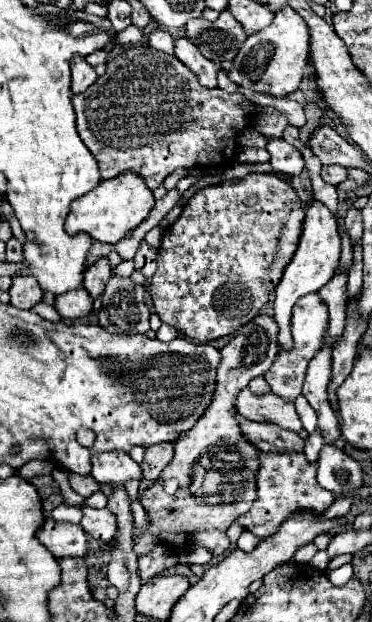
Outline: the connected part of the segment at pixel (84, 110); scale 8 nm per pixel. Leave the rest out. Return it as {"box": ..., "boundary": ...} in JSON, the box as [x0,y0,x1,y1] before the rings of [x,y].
{"box":[73,45,251,191],"boundary":[[[151,45],[131,47],[111,55],[107,71],[97,77],[87,91],[73,95],[77,131],[97,159],[101,179],[117,177],[129,169],[143,175],[151,191],[175,169],[191,169],[197,165],[205,169],[225,169],[229,163],[229,151],[235,149],[237,135],[251,125],[251,113],[245,105],[249,105],[249,101],[239,93],[227,93],[221,87],[203,87],[197,81],[197,75],[175,55],[167,55]]]}

